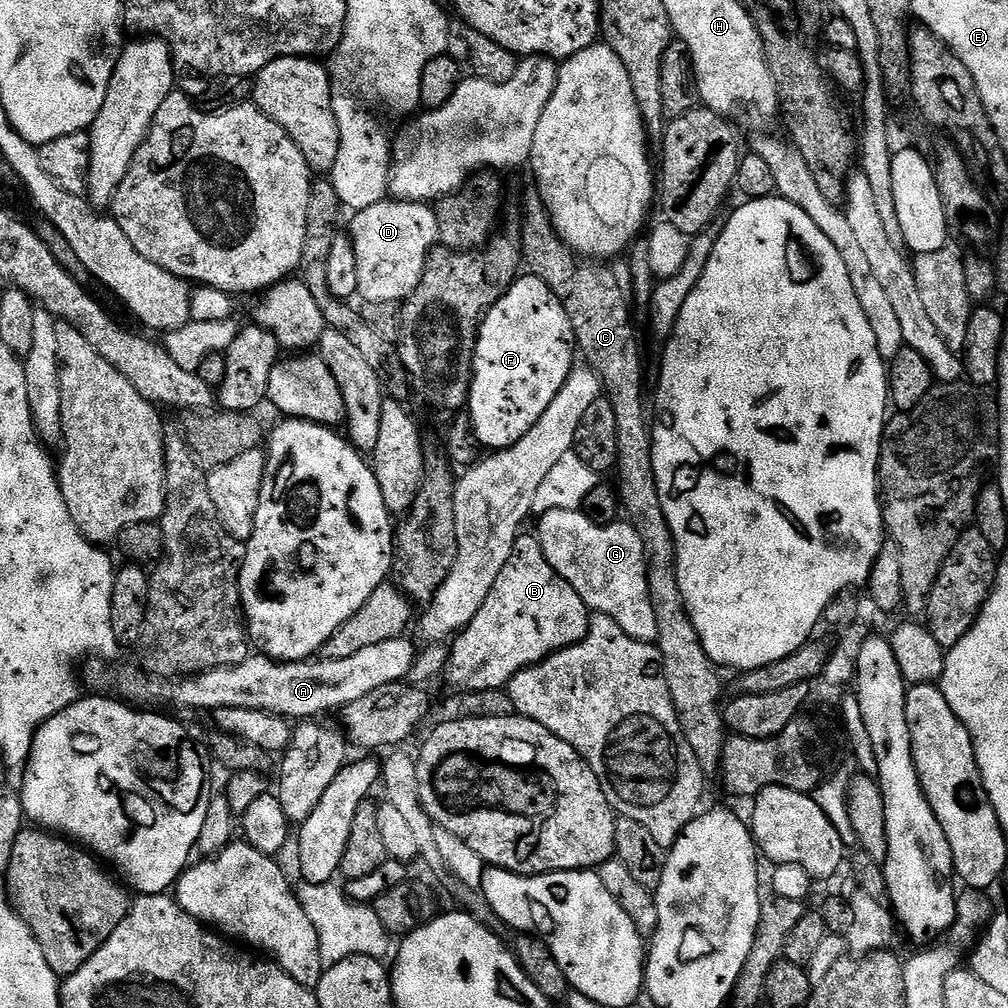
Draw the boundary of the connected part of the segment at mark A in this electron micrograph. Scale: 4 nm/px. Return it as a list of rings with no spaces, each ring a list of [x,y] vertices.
[[[401,638],[398,640],[391,640],[390,642],[377,642],[374,646],[366,646],[366,650],[358,650],[358,654],[353,654],[350,658],[334,658],[333,660],[326,660],[323,658],[313,658],[310,660],[272,660],[268,656],[263,654],[249,655],[248,659],[242,661],[240,664],[235,664],[229,668],[215,668],[209,672],[199,672],[196,676],[185,676],[178,680],[161,680],[158,676],[149,676],[147,672],[141,670],[139,667],[133,666],[133,668],[124,668],[119,672],[116,668],[106,668],[103,661],[93,661],[85,672],[82,672],[88,678],[89,689],[92,690],[108,690],[104,688],[117,688],[121,692],[121,697],[132,700],[169,700],[172,704],[177,704],[180,708],[209,708],[209,710],[215,710],[218,708],[229,708],[230,706],[242,706],[248,710],[262,710],[263,712],[269,712],[270,714],[278,714],[279,716],[287,716],[289,721],[303,722],[309,718],[323,717],[323,712],[332,712],[335,710],[342,710],[350,702],[358,702],[358,698],[363,698],[365,694],[371,694],[374,690],[379,690],[382,686],[390,686],[391,684],[398,684],[406,681],[407,674],[410,672],[410,668],[416,664],[418,655],[418,648],[408,641],[408,638]]]

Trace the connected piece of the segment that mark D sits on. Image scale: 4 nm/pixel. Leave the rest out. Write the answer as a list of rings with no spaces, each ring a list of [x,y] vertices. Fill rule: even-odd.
[[[385,198],[351,217],[350,239],[358,260],[358,296],[361,301],[394,302],[408,299],[418,286],[428,255],[440,239],[435,207],[428,202]]]

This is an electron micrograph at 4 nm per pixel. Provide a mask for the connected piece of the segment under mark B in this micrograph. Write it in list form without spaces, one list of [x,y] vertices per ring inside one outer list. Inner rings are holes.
[[[521,534],[514,542],[512,556],[506,562],[506,566],[502,566],[502,574],[498,574],[498,582],[494,582],[494,590],[490,590],[486,602],[482,602],[482,610],[478,610],[478,614],[474,614],[474,618],[465,626],[464,631],[459,633],[459,635],[451,641],[451,652],[449,654],[446,680],[449,680],[454,687],[460,688],[459,690],[463,690],[464,692],[504,688],[522,670],[526,670],[535,664],[541,664],[541,662],[543,662],[547,656],[552,655],[553,652],[561,652],[563,648],[568,648],[570,645],[579,642],[588,632],[589,619],[590,609],[582,602],[582,598],[574,590],[574,586],[570,586],[570,582],[563,580],[563,578],[552,569],[550,562],[546,562],[546,554],[542,554],[542,546],[540,545],[539,539],[537,539],[535,535],[528,536],[528,534]]]

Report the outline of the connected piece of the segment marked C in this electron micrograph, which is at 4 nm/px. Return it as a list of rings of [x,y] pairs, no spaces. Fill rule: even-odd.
[[[529,190],[524,196],[524,221],[518,231],[520,250],[527,271],[538,277],[562,302],[566,314],[570,318],[572,333],[576,336],[575,347],[581,357],[585,356],[587,367],[591,368],[600,379],[603,395],[614,406],[614,426],[618,426],[618,454],[614,469],[614,487],[620,493],[620,507],[627,523],[642,538],[642,550],[646,554],[646,582],[650,586],[650,606],[654,606],[654,619],[658,622],[658,634],[654,641],[660,652],[660,667],[664,670],[666,686],[670,686],[670,698],[674,702],[674,710],[678,714],[678,722],[682,726],[682,734],[686,734],[686,742],[690,742],[690,750],[694,750],[694,758],[698,758],[700,769],[705,774],[716,774],[720,770],[720,759],[724,753],[726,729],[720,689],[722,683],[717,672],[717,665],[706,654],[702,646],[702,638],[698,638],[698,630],[694,630],[694,622],[686,610],[686,602],[682,598],[682,586],[678,586],[678,570],[676,569],[676,543],[670,530],[670,522],[666,522],[666,514],[662,510],[662,498],[658,494],[658,482],[654,478],[654,458],[652,457],[652,429],[650,412],[644,409],[644,366],[640,362],[640,344],[636,341],[636,332],[632,329],[634,312],[630,307],[625,292],[618,288],[611,267],[607,263],[597,262],[591,258],[579,256],[554,230],[552,220],[548,217],[548,207],[542,202],[539,192]]]

